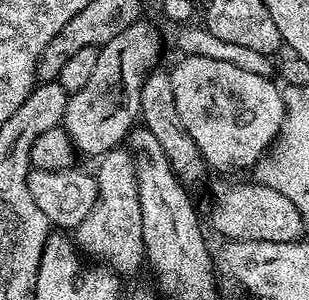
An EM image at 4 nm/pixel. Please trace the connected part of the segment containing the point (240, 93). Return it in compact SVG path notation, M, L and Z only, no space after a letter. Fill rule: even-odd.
M190 56L179 60L181 61L176 63L175 69L170 70L173 99L181 114L181 123L189 135L193 135L193 143L197 143L203 160L212 170L220 169L223 173L231 173L234 169L254 170L255 164L274 146L275 138L283 126L285 107L280 86L269 85L273 83L269 83L268 78L220 60Z

